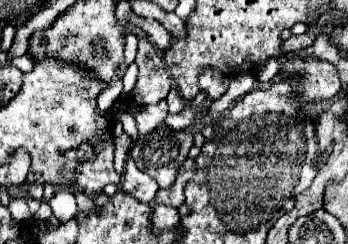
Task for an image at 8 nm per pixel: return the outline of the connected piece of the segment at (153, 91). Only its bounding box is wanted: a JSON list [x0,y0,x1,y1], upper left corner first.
[126,39,172,105]

